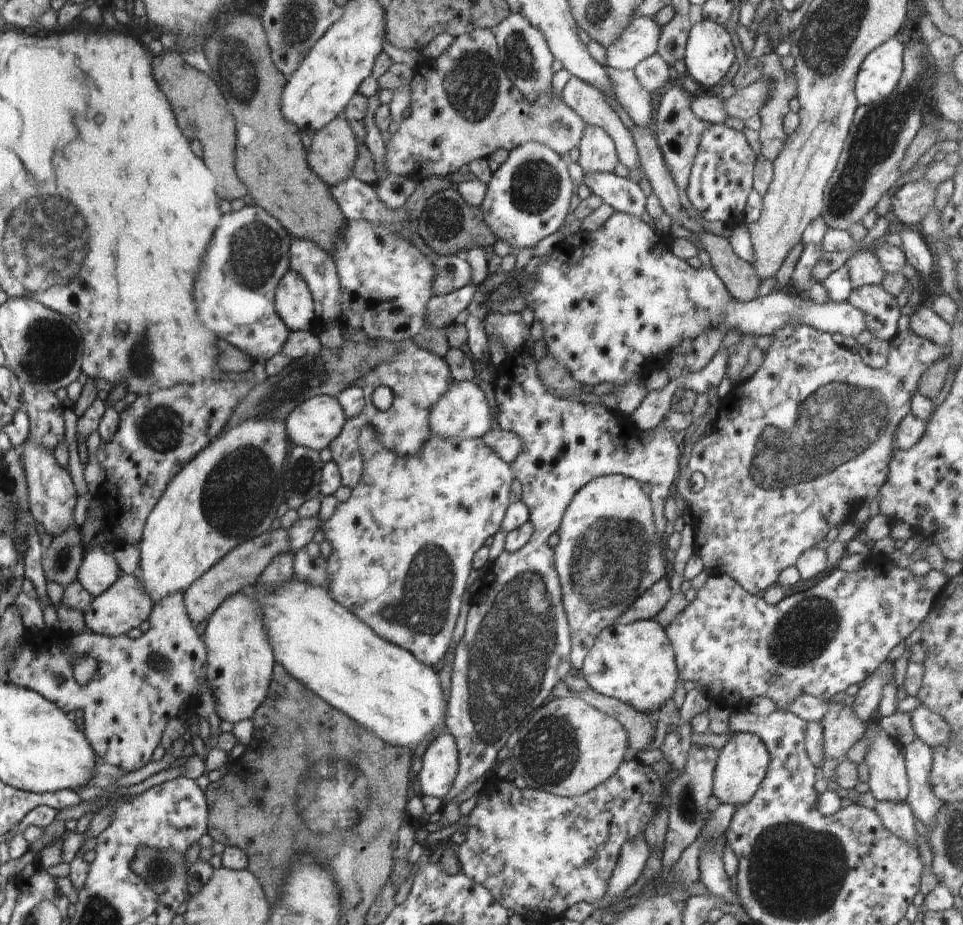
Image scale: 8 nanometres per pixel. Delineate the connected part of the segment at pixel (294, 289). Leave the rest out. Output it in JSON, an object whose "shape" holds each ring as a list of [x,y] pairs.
{"shape":[[[292,269],[282,277],[275,290],[275,309],[292,332],[314,330],[315,310],[312,295],[303,276]]]}

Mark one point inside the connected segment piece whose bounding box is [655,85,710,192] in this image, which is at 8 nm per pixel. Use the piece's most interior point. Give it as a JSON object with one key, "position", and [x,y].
{"position":[678,132]}

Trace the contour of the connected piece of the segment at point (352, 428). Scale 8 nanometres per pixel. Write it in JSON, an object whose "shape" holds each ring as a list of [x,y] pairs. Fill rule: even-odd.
{"shape":[[[406,339],[396,344],[399,351],[393,357],[393,361],[373,368],[371,362],[363,363],[364,386],[363,395],[365,405],[358,416],[346,419],[340,434],[330,442],[332,461],[336,463],[341,475],[342,486],[353,489],[358,482],[348,482],[348,448],[353,450],[357,446],[357,436],[362,427],[372,427],[376,430],[381,443],[398,456],[414,456],[420,452],[426,439],[430,438],[431,430],[428,417],[433,404],[441,399],[441,396],[448,390],[453,380],[450,376],[450,369],[446,360],[433,352],[418,348],[412,339]],[[376,386],[388,386],[394,392],[394,404],[384,412],[370,408],[370,392],[376,390]]]}

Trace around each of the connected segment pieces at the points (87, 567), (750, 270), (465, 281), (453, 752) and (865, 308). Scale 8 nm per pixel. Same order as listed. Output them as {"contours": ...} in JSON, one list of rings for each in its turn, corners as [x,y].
{"contours":[[[[101,545],[83,556],[76,579],[95,599],[117,582],[118,570],[113,554],[104,552]]],[[[702,231],[698,240],[710,256],[711,268],[722,280],[727,291],[740,302],[756,298],[762,281],[755,275],[754,267],[735,255],[726,237]]],[[[461,254],[434,257],[433,294],[447,295],[468,285],[472,280],[471,266]]],[[[448,732],[432,740],[422,758],[422,769],[416,777],[417,792],[441,800],[450,792],[459,763],[455,738]]],[[[869,285],[853,288],[847,300],[864,312],[867,332],[890,342],[898,332],[897,323],[901,316],[896,299],[881,285]]]]}

